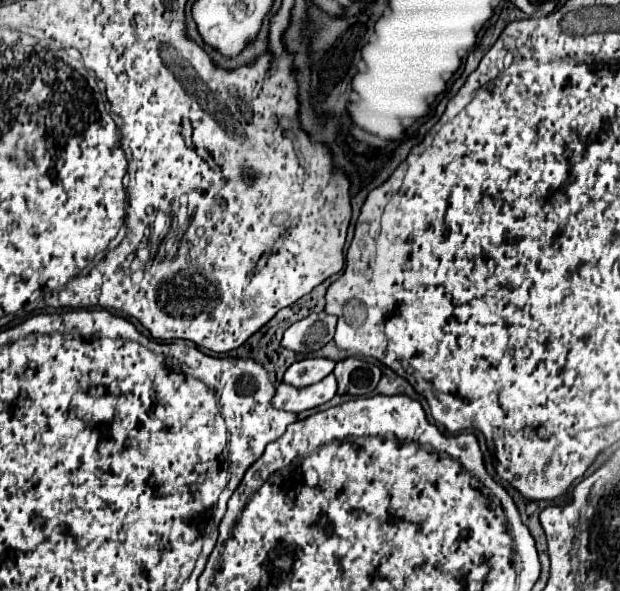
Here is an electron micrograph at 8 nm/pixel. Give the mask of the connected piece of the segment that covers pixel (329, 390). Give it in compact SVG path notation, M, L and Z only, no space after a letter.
M330 373L320 383L314 383L310 387L302 387L302 389L280 383L278 391L274 395L274 407L292 411L292 413L302 413L302 411L328 403L334 395L336 395L336 379Z

